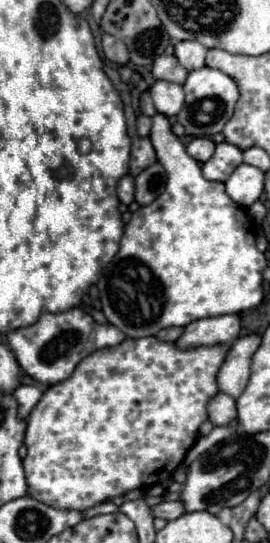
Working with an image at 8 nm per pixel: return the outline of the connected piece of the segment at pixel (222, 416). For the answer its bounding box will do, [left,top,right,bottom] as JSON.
[208,393,236,427]

